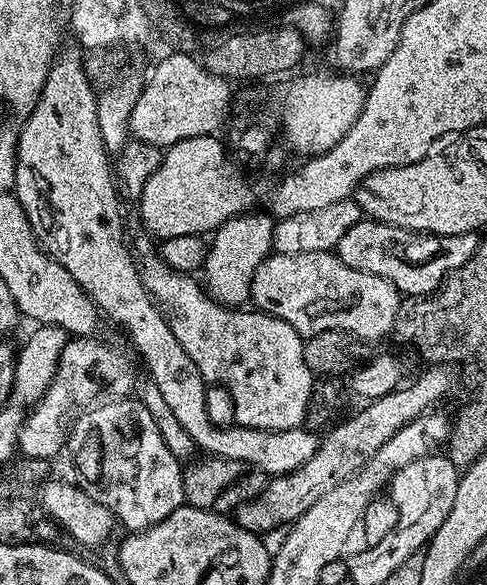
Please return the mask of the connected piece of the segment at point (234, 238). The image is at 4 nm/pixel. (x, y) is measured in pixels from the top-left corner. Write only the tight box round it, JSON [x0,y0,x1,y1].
[204,211,275,306]

